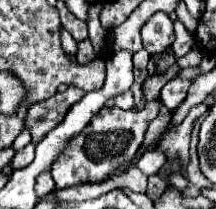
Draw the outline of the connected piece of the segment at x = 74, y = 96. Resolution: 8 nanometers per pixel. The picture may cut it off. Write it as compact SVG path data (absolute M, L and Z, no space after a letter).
M70 85L64 93L56 93L54 99L30 107L30 115L26 115L26 127L32 131L32 141L38 143L42 137L46 137L64 119L68 109L84 95L86 93L82 89Z

